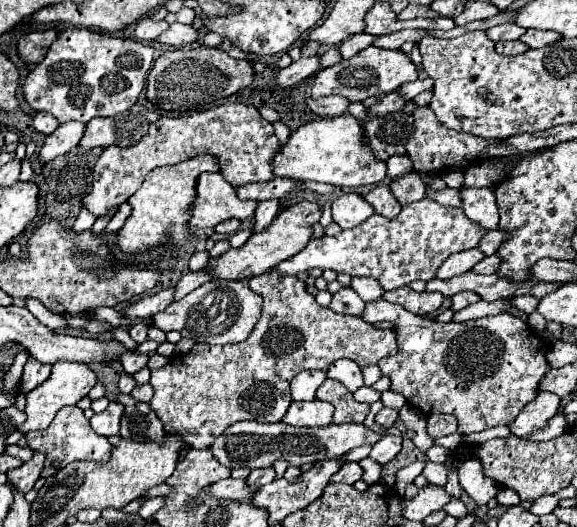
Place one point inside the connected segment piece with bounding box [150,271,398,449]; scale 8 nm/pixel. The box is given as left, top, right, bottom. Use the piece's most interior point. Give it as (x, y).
(198, 395)

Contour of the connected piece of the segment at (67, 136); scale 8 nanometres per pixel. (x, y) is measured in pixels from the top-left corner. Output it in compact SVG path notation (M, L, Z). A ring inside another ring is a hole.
M68 121L58 125L58 129L46 137L40 151L40 161L48 163L58 155L68 153L72 147L78 145L84 131L86 131L86 123L82 121Z

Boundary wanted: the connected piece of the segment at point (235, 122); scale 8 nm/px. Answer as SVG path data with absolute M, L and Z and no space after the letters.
M228 103L218 105L206 111L192 113L188 117L162 117L156 123L150 125L150 133L146 133L136 145L130 147L106 147L94 167L94 185L92 191L80 201L84 209L88 209L96 217L108 215L108 211L118 209L132 193L136 193L144 181L144 177L158 165L176 165L180 161L192 159L196 155L216 155L220 159L221 167L225 168L223 177L234 187L246 185L246 183L262 183L274 179L274 155L278 155L280 143L274 135L274 127L270 121L266 121L256 107L248 107L242 103Z

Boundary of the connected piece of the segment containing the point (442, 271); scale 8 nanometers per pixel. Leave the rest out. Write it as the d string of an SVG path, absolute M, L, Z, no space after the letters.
M468 249L468 251L460 251L460 253L452 253L440 267L436 277L438 279L450 279L456 275L462 275L466 271L470 271L478 261L482 261L484 255L478 249Z

